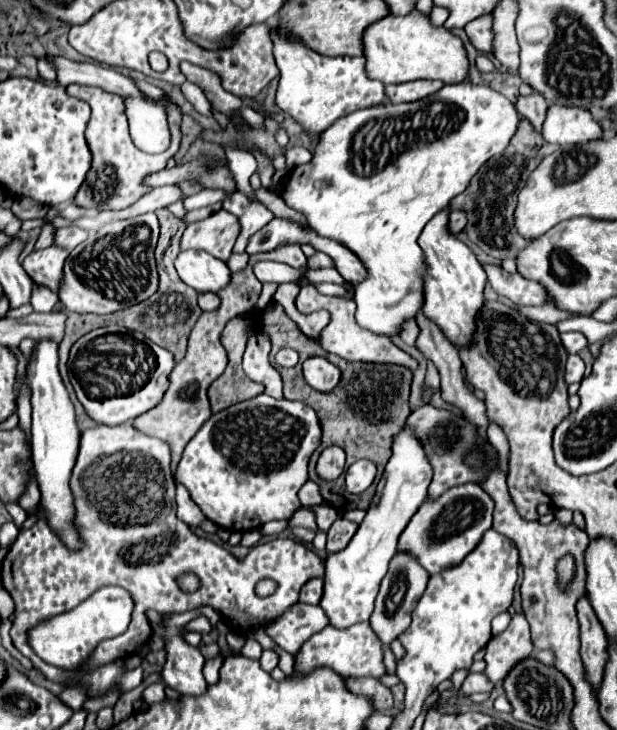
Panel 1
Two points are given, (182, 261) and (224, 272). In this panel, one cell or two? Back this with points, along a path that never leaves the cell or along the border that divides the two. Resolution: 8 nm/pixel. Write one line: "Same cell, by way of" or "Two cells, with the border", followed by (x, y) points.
Same cell, by way of (219, 282)

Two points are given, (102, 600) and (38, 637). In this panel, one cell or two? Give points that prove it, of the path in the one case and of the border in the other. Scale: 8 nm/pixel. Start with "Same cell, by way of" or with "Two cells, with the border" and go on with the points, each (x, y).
Same cell, by way of (71, 623)

